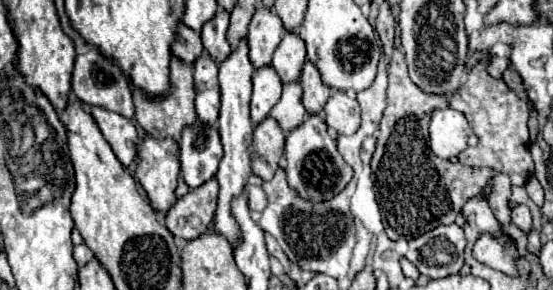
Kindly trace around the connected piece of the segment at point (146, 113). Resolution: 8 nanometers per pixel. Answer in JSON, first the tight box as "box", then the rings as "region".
{"box":[132,57,196,141],"region":[[[172,57],[170,63],[170,95],[160,101],[146,99],[140,91],[132,91],[134,95],[134,107],[136,107],[136,123],[150,135],[150,137],[174,137],[174,141],[180,141],[182,129],[186,125],[196,123],[196,111],[194,111],[194,77],[192,77],[192,65],[186,65]]]}

